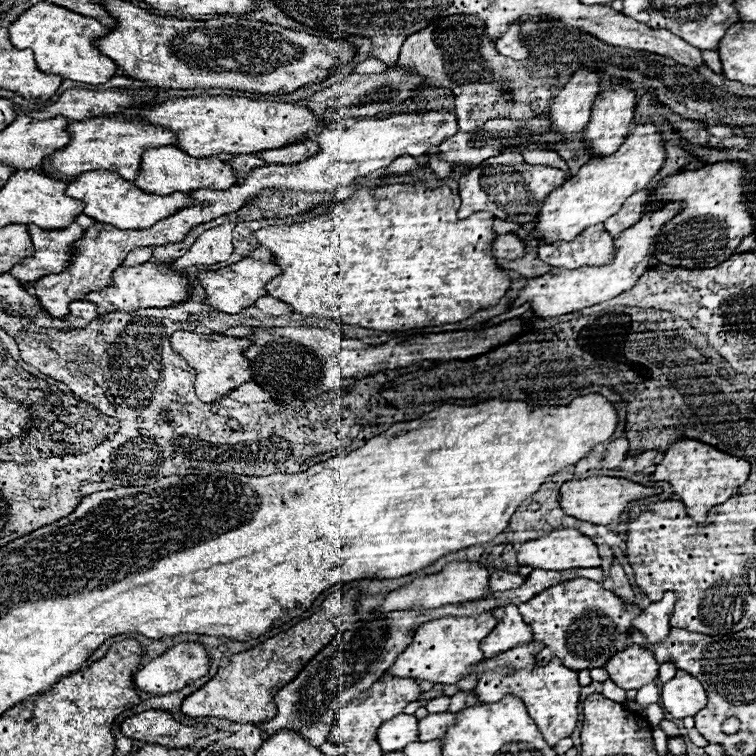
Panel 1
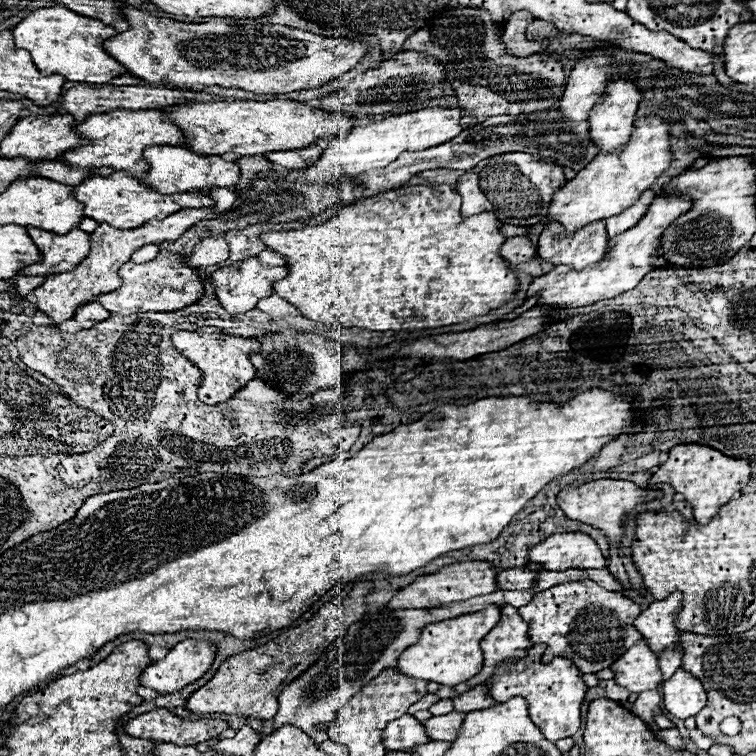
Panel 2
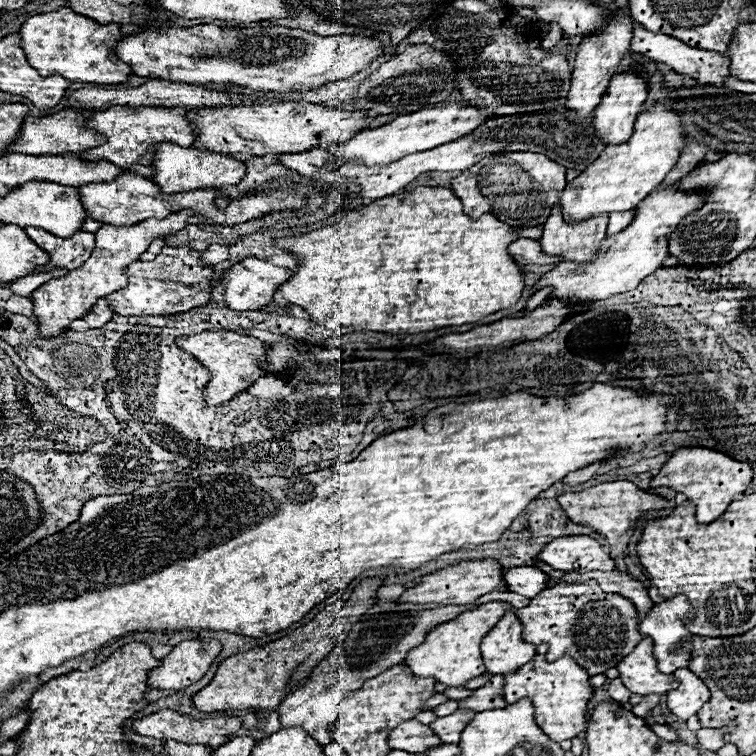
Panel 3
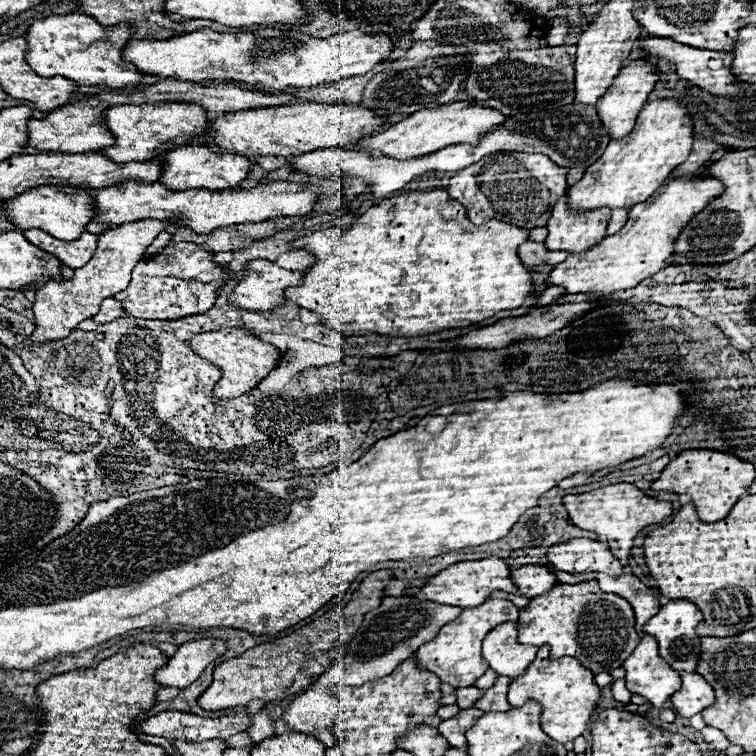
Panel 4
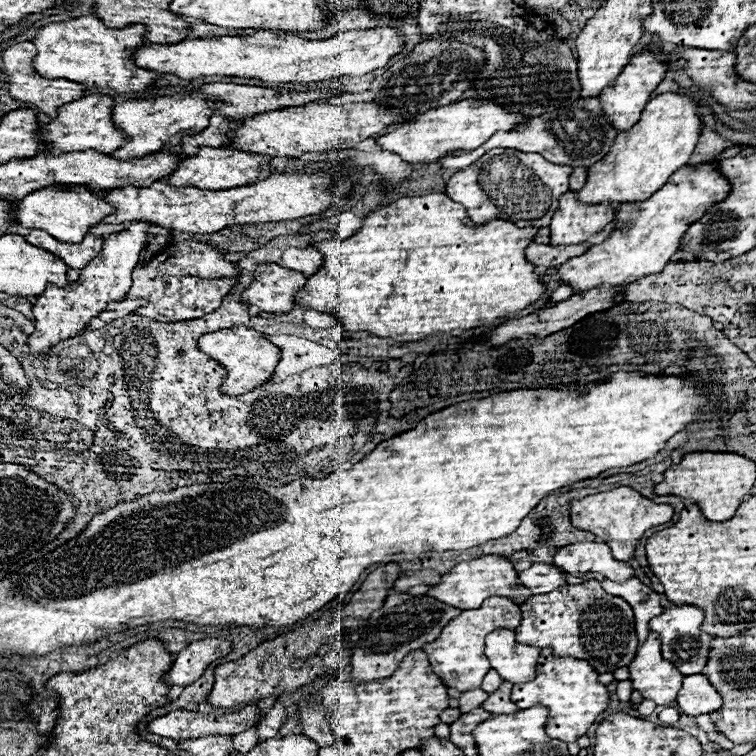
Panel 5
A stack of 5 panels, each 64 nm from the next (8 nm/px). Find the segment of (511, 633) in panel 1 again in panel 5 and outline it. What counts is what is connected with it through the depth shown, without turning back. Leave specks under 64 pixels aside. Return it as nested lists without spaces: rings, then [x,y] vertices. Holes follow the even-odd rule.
[[[498,628],[486,636],[484,654],[488,656],[492,668],[508,682],[522,684],[534,678],[534,666],[538,662],[540,650],[534,646],[518,644],[514,630]]]

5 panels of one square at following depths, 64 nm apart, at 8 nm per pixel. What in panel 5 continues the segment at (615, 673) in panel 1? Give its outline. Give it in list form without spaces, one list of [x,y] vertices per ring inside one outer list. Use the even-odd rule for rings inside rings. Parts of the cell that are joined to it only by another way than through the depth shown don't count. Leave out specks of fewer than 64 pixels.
[[[650,634],[628,664],[632,690],[658,706],[674,706],[674,696],[682,688],[682,672],[660,656],[660,640]]]

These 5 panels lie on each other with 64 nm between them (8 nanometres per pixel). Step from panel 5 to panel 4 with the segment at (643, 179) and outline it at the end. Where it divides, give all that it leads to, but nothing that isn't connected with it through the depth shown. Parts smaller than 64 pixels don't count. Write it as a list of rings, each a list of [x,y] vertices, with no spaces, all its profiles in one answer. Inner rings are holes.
[[[672,98],[654,100],[646,104],[630,136],[622,140],[612,140],[594,164],[584,172],[582,180],[572,184],[566,192],[568,208],[574,212],[600,210],[600,208],[632,208],[642,200],[650,198],[670,172],[682,164],[692,150],[692,120],[688,110]]]

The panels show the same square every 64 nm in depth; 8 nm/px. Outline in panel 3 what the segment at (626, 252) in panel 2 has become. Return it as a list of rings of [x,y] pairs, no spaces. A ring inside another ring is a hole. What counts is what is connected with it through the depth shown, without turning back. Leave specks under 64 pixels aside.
[[[660,186],[642,204],[638,204],[636,218],[626,230],[622,230],[614,236],[608,236],[600,244],[598,258],[592,264],[560,262],[560,264],[556,264],[556,268],[552,272],[544,274],[532,290],[536,292],[544,286],[550,286],[552,292],[548,298],[574,300],[574,302],[606,300],[610,296],[634,290],[642,282],[642,278],[654,274],[662,266],[662,260],[668,256],[666,236],[672,232],[674,224],[678,224],[678,220],[682,220],[682,216],[688,216],[690,212],[698,210],[702,206],[704,198],[706,198],[706,194],[682,192],[680,188],[674,188],[674,186]]]

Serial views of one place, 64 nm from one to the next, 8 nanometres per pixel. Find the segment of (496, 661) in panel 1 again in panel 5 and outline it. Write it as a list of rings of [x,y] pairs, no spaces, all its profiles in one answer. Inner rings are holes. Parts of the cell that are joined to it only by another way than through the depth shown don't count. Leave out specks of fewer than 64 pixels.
[[[542,648],[534,680],[526,684],[514,684],[510,698],[518,708],[530,708],[534,704],[546,706],[546,734],[562,742],[576,742],[580,736],[584,736],[588,726],[596,722],[596,716],[604,712],[610,702],[606,686],[598,682],[598,674],[594,672],[594,668],[590,668],[590,664],[586,664],[584,660],[556,658],[552,656],[550,648]]]

